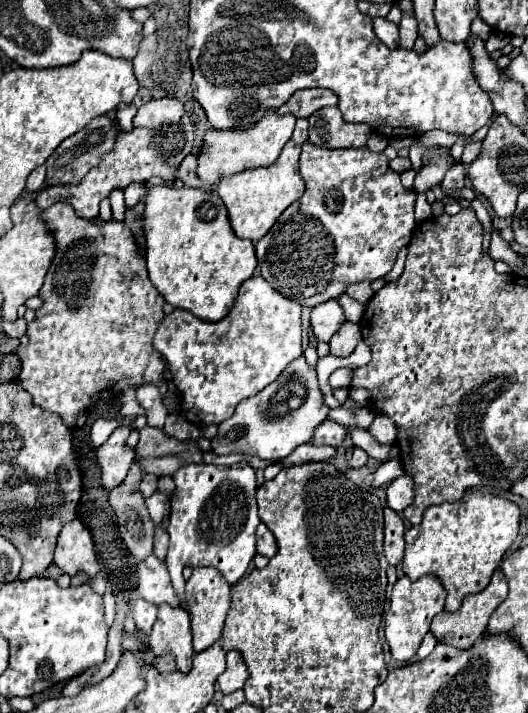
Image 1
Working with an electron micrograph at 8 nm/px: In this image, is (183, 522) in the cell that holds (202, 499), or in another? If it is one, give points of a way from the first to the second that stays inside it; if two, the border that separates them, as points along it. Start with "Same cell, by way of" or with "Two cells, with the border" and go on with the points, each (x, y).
Same cell, by way of (192, 511)

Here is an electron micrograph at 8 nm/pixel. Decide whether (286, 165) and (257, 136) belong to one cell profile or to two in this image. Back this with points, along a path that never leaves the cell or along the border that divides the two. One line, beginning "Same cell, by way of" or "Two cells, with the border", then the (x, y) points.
Two cells, with the border (214, 189), (222, 179), (233, 177), (247, 170), (263, 169), (274, 165), (280, 153), (282, 153), (282, 149), (292, 138), (297, 118)

